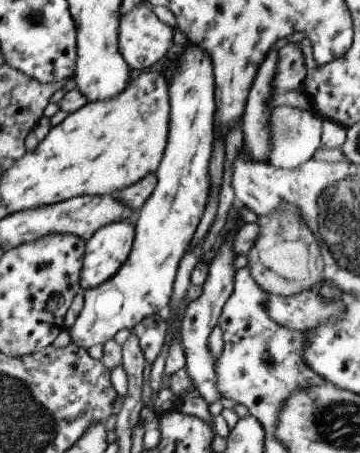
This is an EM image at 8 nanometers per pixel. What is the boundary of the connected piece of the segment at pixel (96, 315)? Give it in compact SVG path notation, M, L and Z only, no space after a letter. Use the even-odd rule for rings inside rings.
M189 43L179 59L175 73L169 81L170 122L169 135L163 161L156 171L157 185L134 216L135 233L131 253L121 269L105 283L87 290L81 290L84 306L73 326L67 330L71 342L77 347L89 349L93 345L104 345L121 331L132 330L145 317L159 313L169 305L173 295L173 284L183 255L190 249L195 229L203 217L209 201L209 161L215 139L215 82L211 55L198 44Z

